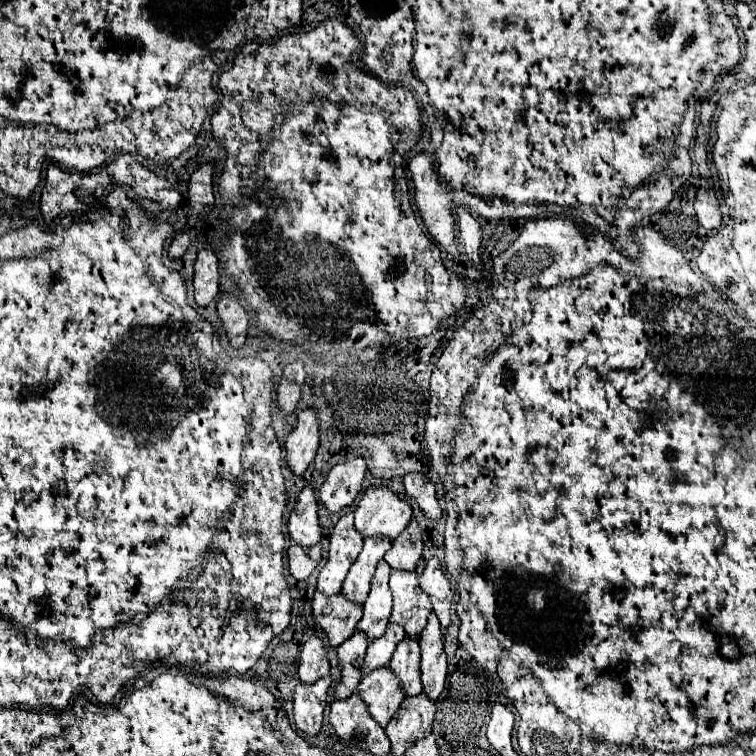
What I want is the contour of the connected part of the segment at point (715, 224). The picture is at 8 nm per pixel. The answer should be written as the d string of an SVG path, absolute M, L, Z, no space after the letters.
M703 182L703 186L697 192L695 200L695 212L697 220L705 230L715 230L721 226L721 212L719 202L715 198L715 192L711 190L711 182Z

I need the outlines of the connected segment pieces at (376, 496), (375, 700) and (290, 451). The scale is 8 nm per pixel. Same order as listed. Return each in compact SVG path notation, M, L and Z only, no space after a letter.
M379 484L369 486L355 508L355 528L363 536L387 536L395 540L399 532L407 526L411 520L413 510L407 502L401 500L401 496Z
M381 666L373 670L371 674L363 676L359 688L363 692L363 700L367 702L367 708L371 716L385 728L391 716L397 712L399 704L403 702L403 684L399 676L389 668Z
M303 408L295 430L287 436L287 464L295 474L303 474L315 458L319 446L319 418L315 408Z

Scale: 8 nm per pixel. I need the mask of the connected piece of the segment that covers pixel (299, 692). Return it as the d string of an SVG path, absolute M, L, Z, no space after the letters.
M325 676L313 684L299 682L293 694L293 714L297 730L305 734L317 734L321 730L323 712L327 706L329 688L333 686L333 678Z

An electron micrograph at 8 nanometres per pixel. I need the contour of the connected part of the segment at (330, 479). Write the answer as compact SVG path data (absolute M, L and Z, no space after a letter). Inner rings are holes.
M357 456L345 464L337 464L327 474L319 490L319 498L329 512L339 512L345 506L351 506L361 492L361 482L367 472L367 462L363 456Z

